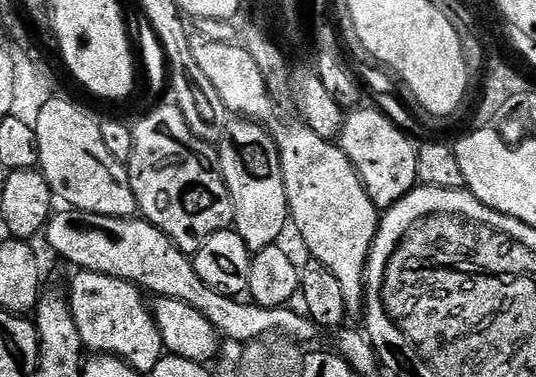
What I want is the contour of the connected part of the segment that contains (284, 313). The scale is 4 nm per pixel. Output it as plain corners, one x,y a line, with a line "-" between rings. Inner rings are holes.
55,211
51,215
44,229
44,237
50,243
51,250
60,259
75,264
75,269
127,280
147,293
155,292
153,295
158,298
188,302
188,306
200,310
200,314
212,322
219,337
226,339
227,336
235,340
238,346
271,334
285,334
295,342
303,342
312,339
316,333
316,325
309,315
297,316
293,307
261,308
259,304
212,290
212,286
205,284
200,274
196,274
193,259
181,252
168,234
145,218
62,211
66,212

